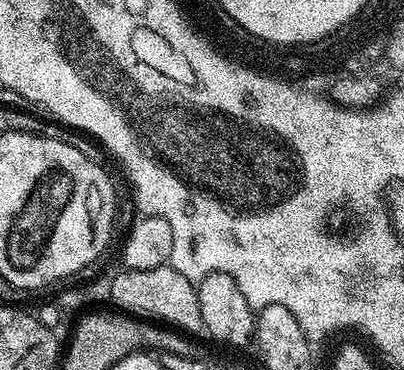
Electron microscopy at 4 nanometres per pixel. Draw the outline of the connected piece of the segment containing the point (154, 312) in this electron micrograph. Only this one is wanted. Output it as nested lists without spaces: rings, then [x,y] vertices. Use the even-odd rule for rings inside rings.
[[[159,266],[149,270],[120,270],[121,278],[115,279],[113,294],[116,299],[111,302],[117,311],[123,312],[137,320],[147,320],[153,324],[163,324],[177,331],[204,330],[202,308],[198,308],[196,295],[197,283],[190,281],[173,266]]]

